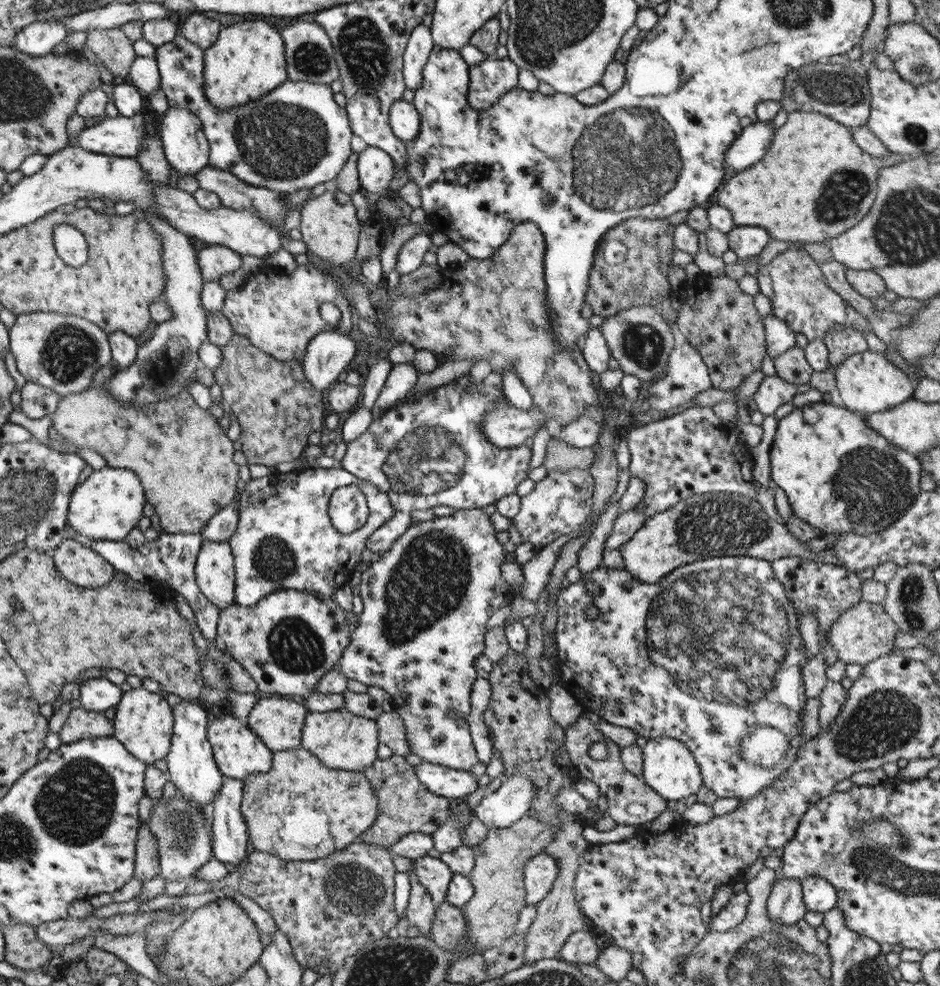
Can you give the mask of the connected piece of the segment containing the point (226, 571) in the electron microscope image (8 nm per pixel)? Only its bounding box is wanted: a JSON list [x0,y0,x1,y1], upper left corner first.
[194,540,234,610]

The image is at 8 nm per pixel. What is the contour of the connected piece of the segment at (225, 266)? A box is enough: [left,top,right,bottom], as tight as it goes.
[197,245,242,281]

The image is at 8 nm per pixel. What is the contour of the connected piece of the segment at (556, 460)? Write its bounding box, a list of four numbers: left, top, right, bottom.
[542,437,593,472]

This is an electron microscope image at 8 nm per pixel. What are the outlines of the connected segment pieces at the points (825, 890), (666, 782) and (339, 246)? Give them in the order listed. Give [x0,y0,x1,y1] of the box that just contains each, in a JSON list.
[[800,877,836,914],[641,736,702,800],[299,192,360,265]]

